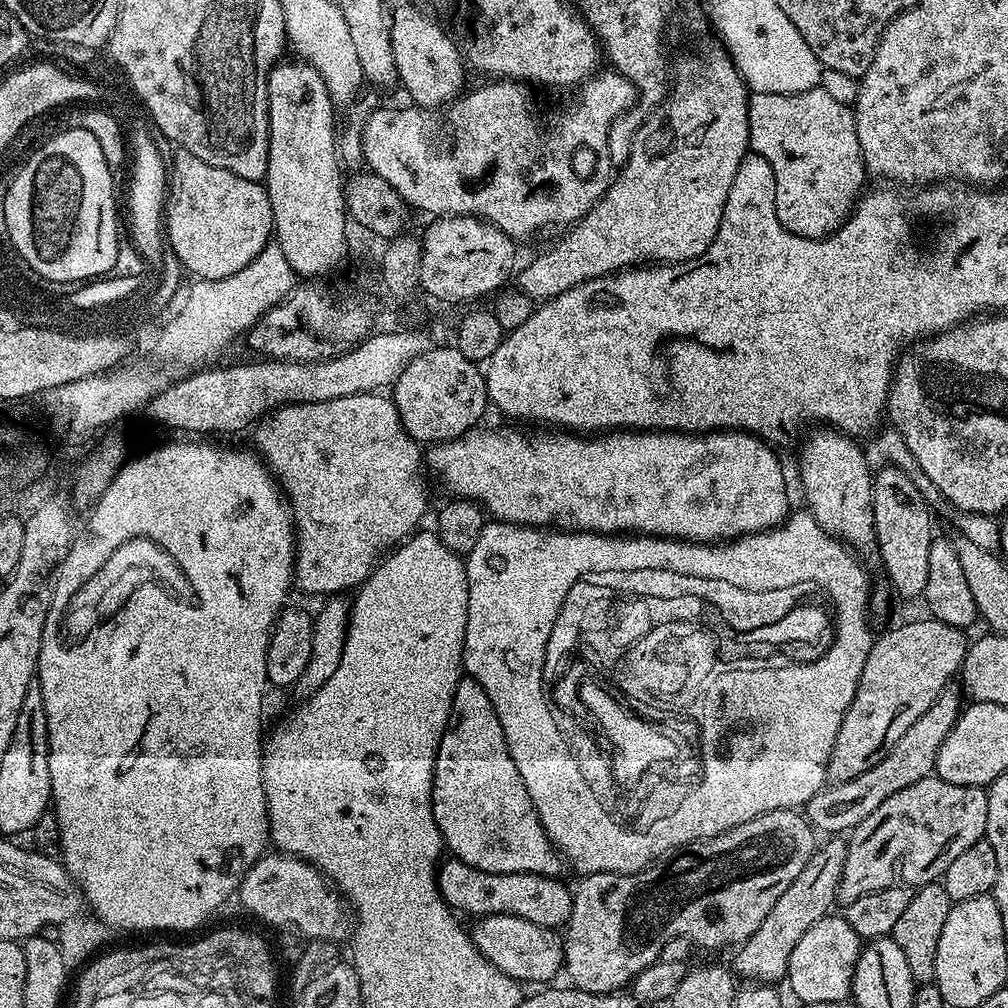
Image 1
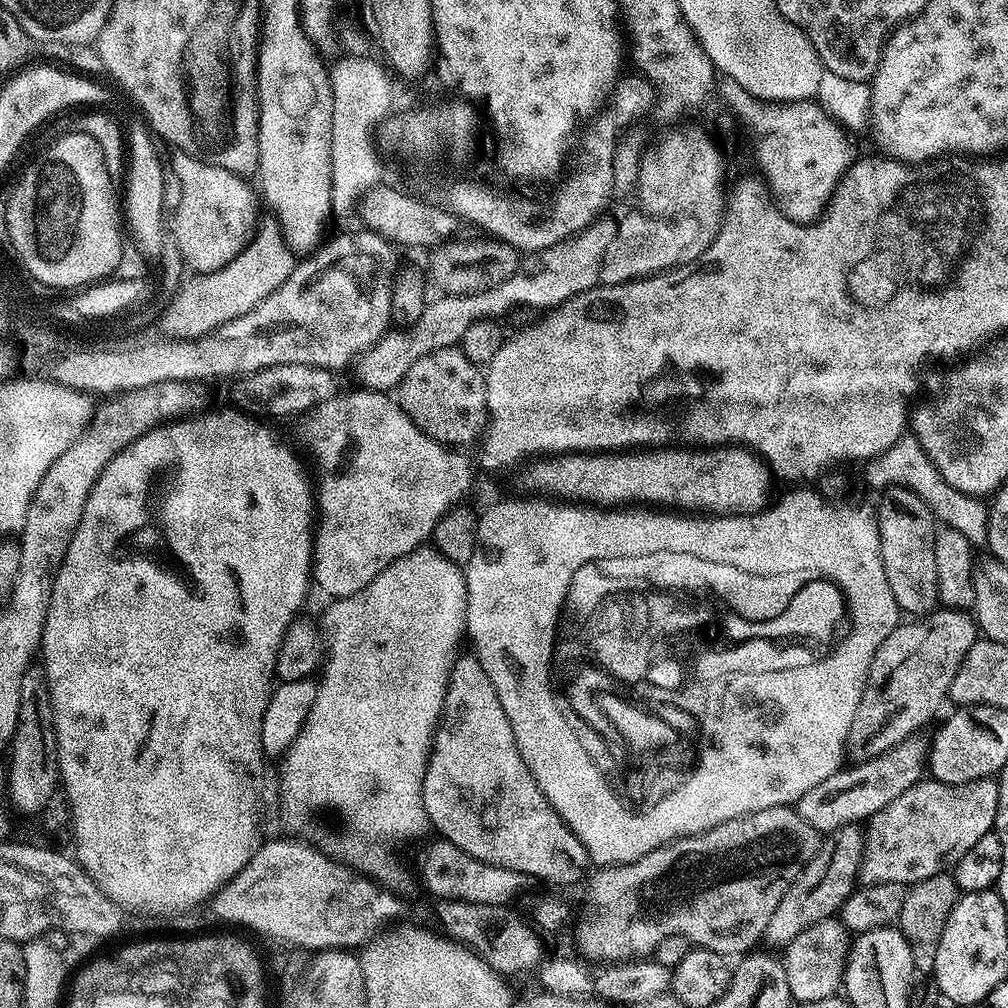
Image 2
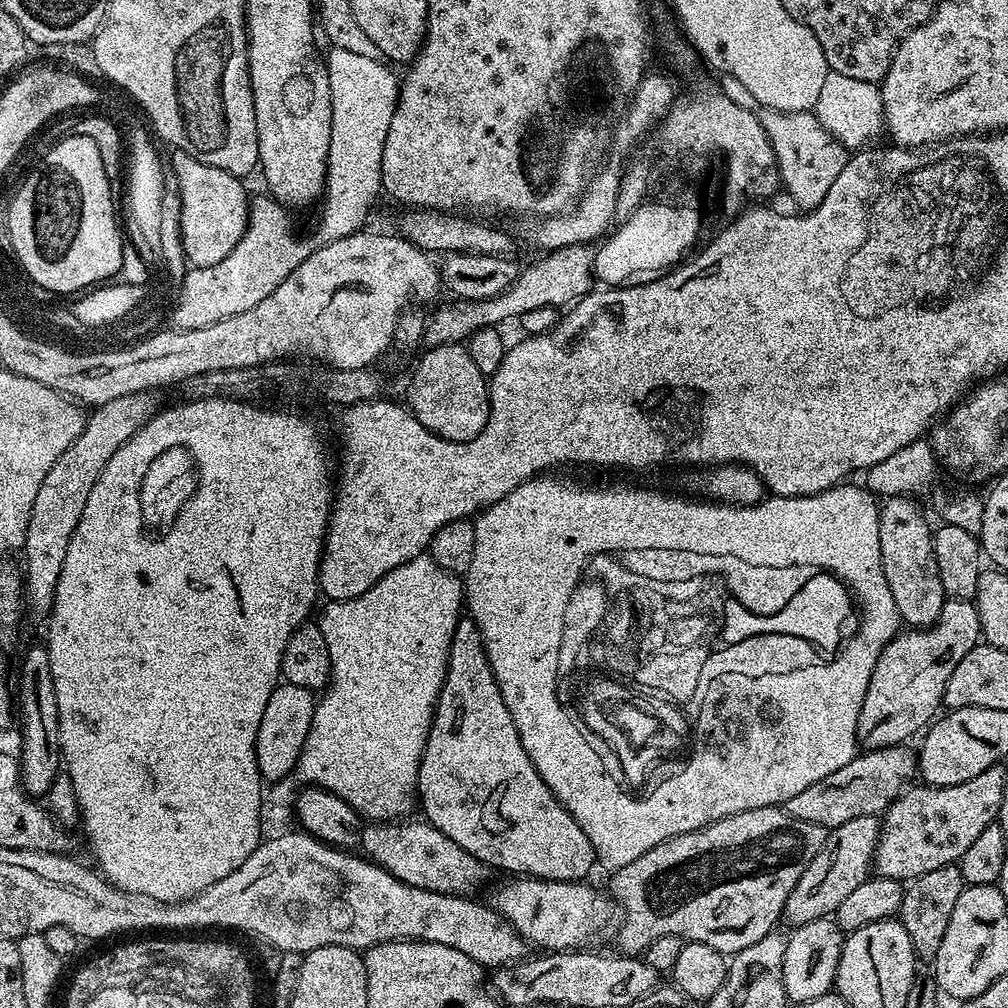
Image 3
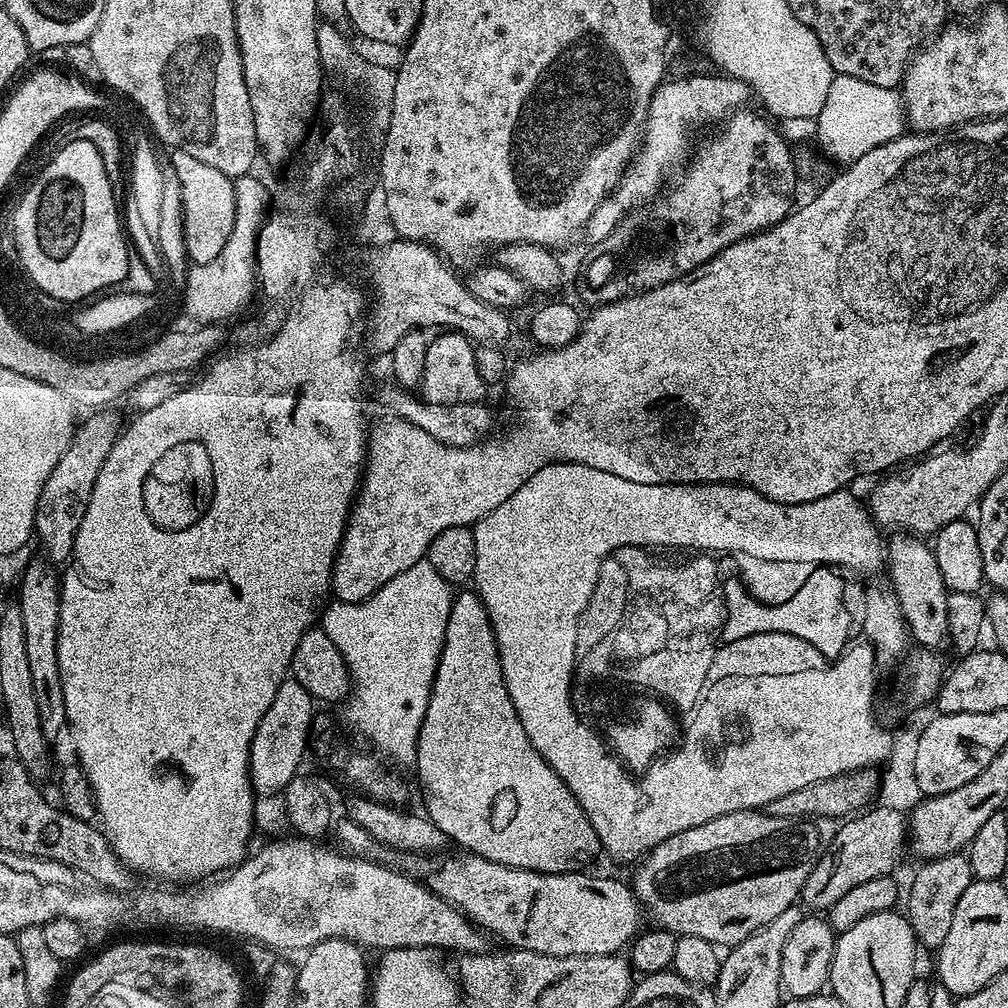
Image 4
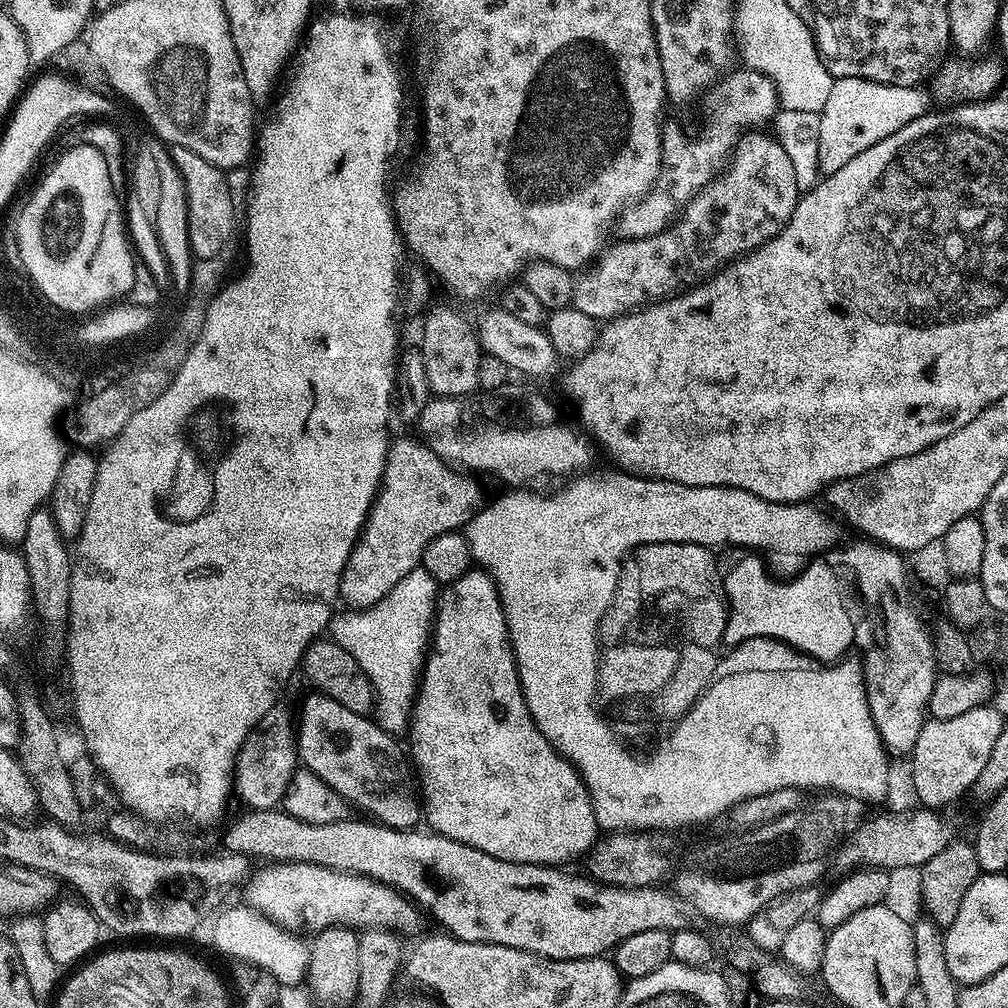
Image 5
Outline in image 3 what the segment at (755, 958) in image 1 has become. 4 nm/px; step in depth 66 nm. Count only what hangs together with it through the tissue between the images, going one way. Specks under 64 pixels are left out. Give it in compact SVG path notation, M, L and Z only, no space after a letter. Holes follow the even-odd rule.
M863 816L862 818L850 818L850 822L842 822L842 826L831 829L824 837L822 850L814 854L814 859L810 861L810 866L802 870L802 878L798 878L798 886L790 890L790 898L786 898L783 919L789 920L789 925L799 926L811 920L823 920L831 917L842 906L842 901L849 896L853 890L862 886L862 882L868 879L873 871L872 856L876 852L876 843L880 837L881 821L874 816Z

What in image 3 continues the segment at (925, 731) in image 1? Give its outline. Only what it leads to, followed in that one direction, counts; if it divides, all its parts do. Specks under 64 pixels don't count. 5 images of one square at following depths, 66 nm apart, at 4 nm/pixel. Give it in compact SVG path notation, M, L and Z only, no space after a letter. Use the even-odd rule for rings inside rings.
M897 746L861 751L849 764L842 766L842 770L834 770L834 774L826 774L822 782L806 786L806 790L794 794L794 798L787 800L782 807L794 818L820 824L826 830L842 826L842 822L850 822L850 818L879 817L887 812L892 801L909 783L907 780L917 771L917 757L913 753L911 756L906 749Z

